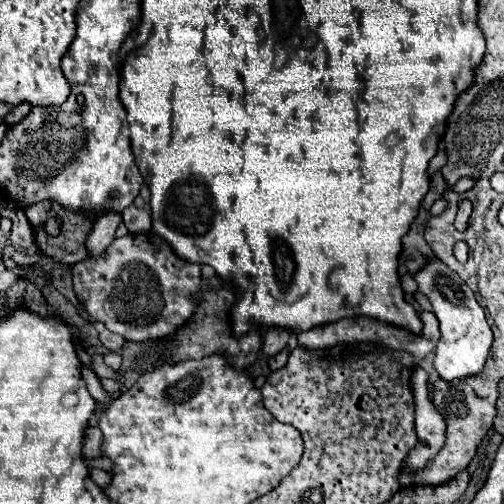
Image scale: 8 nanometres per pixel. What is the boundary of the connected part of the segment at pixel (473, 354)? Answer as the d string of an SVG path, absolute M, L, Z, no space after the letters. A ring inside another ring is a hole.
M440 259L430 261L422 271L414 275L418 289L426 293L432 303L434 315L440 321L440 341L436 345L434 367L442 379L462 379L476 373L482 373L486 367L486 357L492 347L492 329L486 321L484 309L478 305L474 291Z

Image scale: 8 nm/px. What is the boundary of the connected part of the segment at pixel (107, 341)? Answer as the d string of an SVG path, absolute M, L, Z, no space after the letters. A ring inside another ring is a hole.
M106 329L98 333L98 339L100 339L100 343L102 343L104 347L108 347L108 349L118 349L118 347L122 347L122 345L124 345L124 339L122 339L120 335L110 333L110 331Z

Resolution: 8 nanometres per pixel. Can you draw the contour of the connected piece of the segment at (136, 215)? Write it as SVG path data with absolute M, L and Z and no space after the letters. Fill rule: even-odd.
M128 205L122 211L122 219L130 233L146 233L146 231L150 231L150 225L152 225L150 215L144 209L138 209L134 205Z

